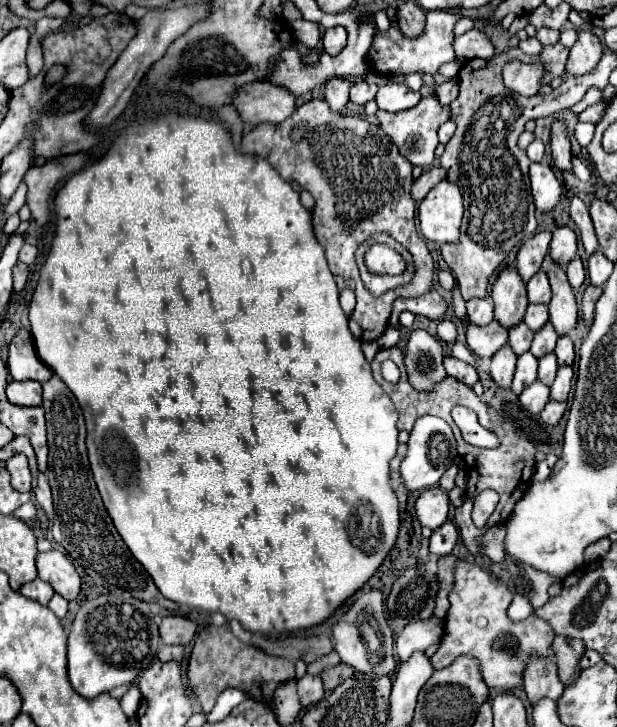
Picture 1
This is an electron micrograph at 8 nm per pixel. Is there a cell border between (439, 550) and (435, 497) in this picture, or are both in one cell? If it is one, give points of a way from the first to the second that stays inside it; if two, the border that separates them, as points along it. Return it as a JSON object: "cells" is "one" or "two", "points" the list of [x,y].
{"cells":"two","points":[[434,531],[440,528],[442,524],[445,524],[447,521],[449,521]]}

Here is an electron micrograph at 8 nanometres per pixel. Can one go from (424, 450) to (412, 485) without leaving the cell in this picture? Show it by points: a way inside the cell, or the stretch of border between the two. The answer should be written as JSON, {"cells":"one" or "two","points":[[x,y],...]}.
{"cells":"one","points":[[416,470]]}

